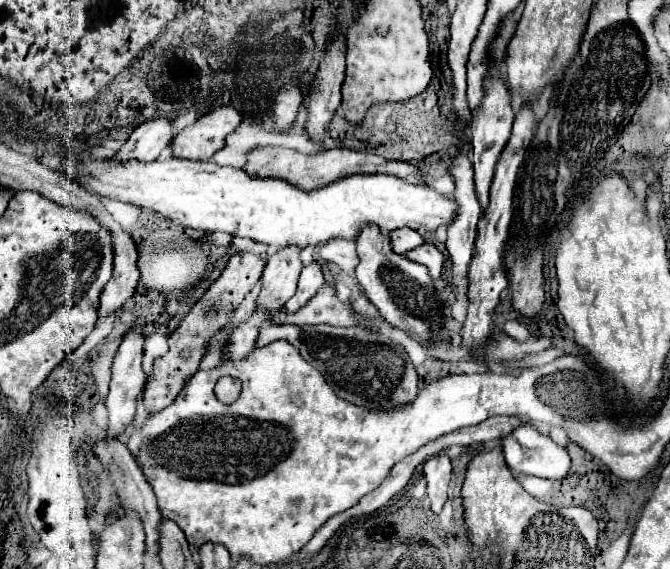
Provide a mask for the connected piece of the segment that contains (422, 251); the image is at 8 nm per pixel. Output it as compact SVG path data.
M422 244L410 252L406 252L406 258L418 264L424 264L430 270L430 276L434 280L440 278L442 266L444 266L444 254L434 244Z

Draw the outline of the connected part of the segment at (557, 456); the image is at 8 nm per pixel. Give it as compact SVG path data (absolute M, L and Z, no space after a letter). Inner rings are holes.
M522 422L516 430L512 430L508 436L504 436L500 440L500 444L502 444L506 464L510 468L514 468L516 472L532 474L538 478L550 478L550 480L562 480L568 474L568 468L570 468L568 452L564 448L560 448L550 436L540 434L534 428L534 424L530 424L530 422Z

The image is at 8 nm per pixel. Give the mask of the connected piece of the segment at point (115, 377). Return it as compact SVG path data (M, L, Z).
M134 328L132 332L126 334L126 338L120 344L120 348L114 356L114 362L112 362L110 392L108 392L108 398L106 398L106 410L108 410L108 430L106 432L112 432L112 434L106 434L106 436L112 438L112 440L120 438L124 432L128 432L132 428L132 420L134 420L134 414L136 414L136 404L138 404L138 398L142 396L144 386L146 386L146 374L142 370L142 344L144 344L142 330Z

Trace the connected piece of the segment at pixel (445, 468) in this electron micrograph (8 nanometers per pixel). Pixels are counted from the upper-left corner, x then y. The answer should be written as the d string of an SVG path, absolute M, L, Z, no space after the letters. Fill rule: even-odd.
M436 454L424 464L424 476L428 480L428 498L434 514L440 514L448 498L448 482L452 476L452 464L446 454Z

